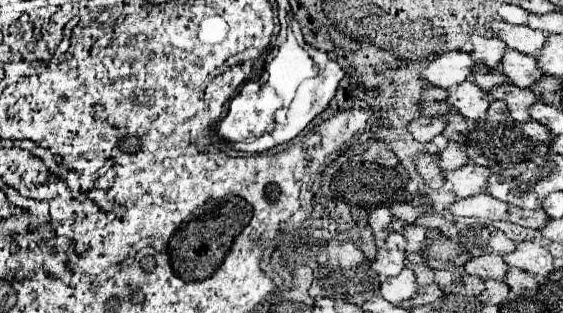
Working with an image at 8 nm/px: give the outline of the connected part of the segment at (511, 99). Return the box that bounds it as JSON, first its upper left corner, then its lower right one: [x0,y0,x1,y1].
[488,83,536,123]

